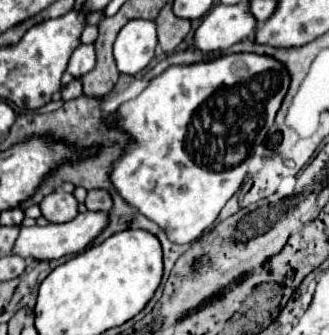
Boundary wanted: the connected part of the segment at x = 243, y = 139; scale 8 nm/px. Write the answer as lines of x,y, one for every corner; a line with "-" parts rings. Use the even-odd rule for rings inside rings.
233,53
189,67
169,67
151,79
135,99
121,103
115,113
107,117
109,125
115,123
119,131
131,137
123,155
111,165
109,181
123,201
155,221
167,233
169,241
183,245
199,239
241,187
247,175
249,155
273,125
287,87
289,75
285,67
271,57
255,53

